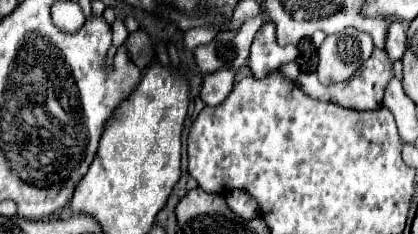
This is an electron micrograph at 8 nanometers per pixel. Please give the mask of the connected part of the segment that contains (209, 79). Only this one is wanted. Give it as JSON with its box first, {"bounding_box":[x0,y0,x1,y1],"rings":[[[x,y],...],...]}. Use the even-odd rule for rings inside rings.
{"bounding_box":[200,69,236,105],"rings":[[[218,69],[214,73],[208,73],[204,77],[204,85],[200,91],[202,101],[206,105],[222,103],[234,87],[234,77],[236,77],[236,69]]]}

